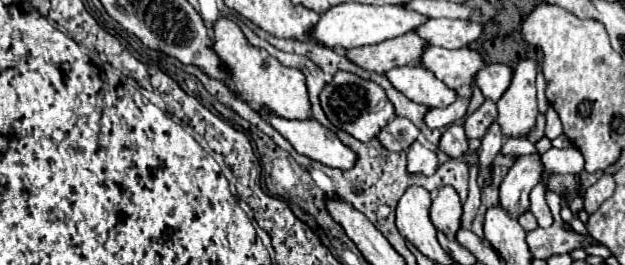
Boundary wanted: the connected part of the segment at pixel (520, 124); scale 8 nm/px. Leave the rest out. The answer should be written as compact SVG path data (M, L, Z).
M520 59L512 67L512 81L506 93L500 97L498 123L508 137L526 135L536 121L536 63L532 59Z

